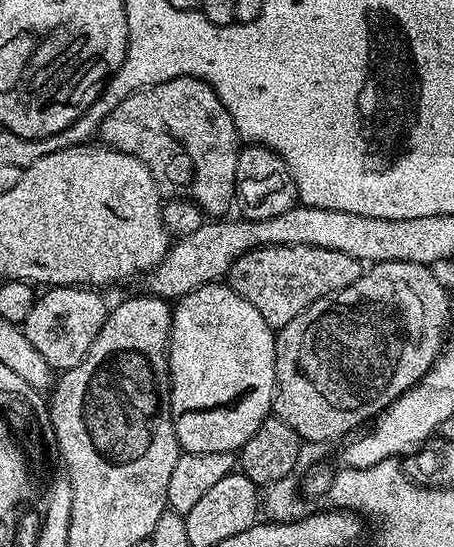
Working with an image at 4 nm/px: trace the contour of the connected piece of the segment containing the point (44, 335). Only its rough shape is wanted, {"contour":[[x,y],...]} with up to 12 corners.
{"contour":[[49,287],[23,330],[54,372],[91,349],[107,314],[98,292]]}

